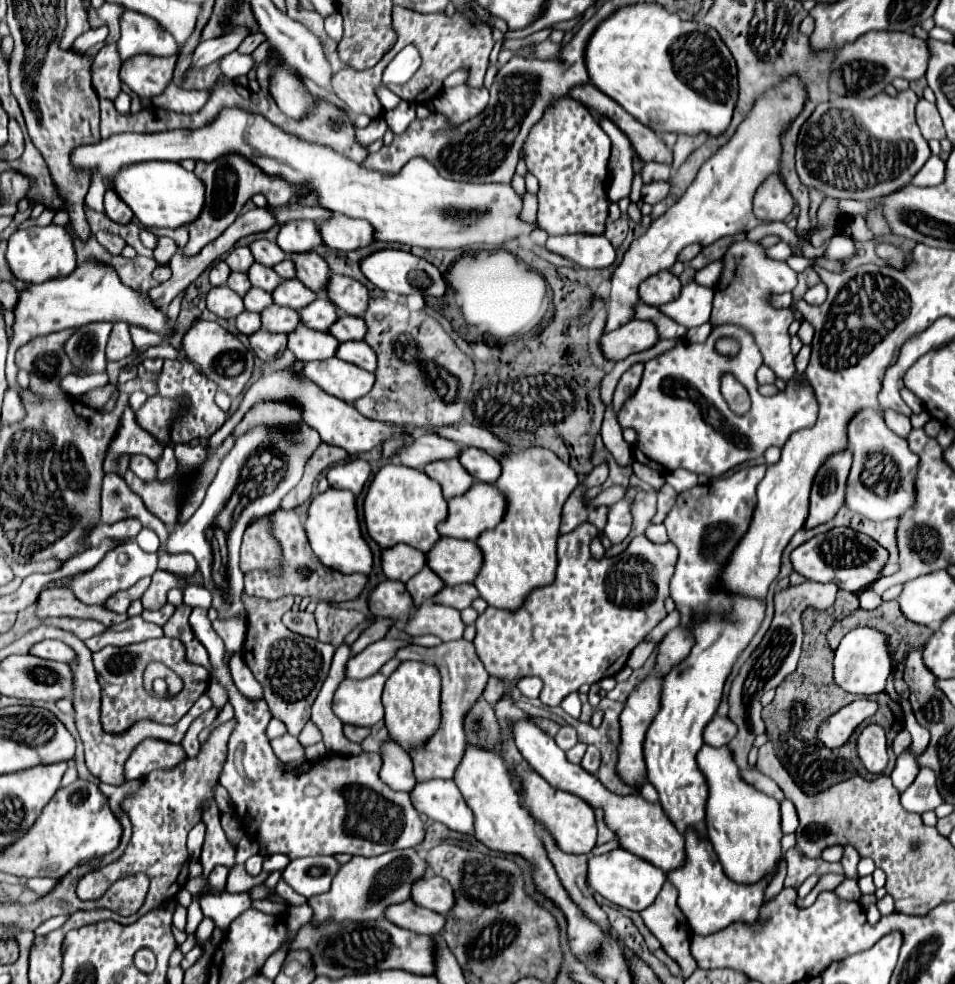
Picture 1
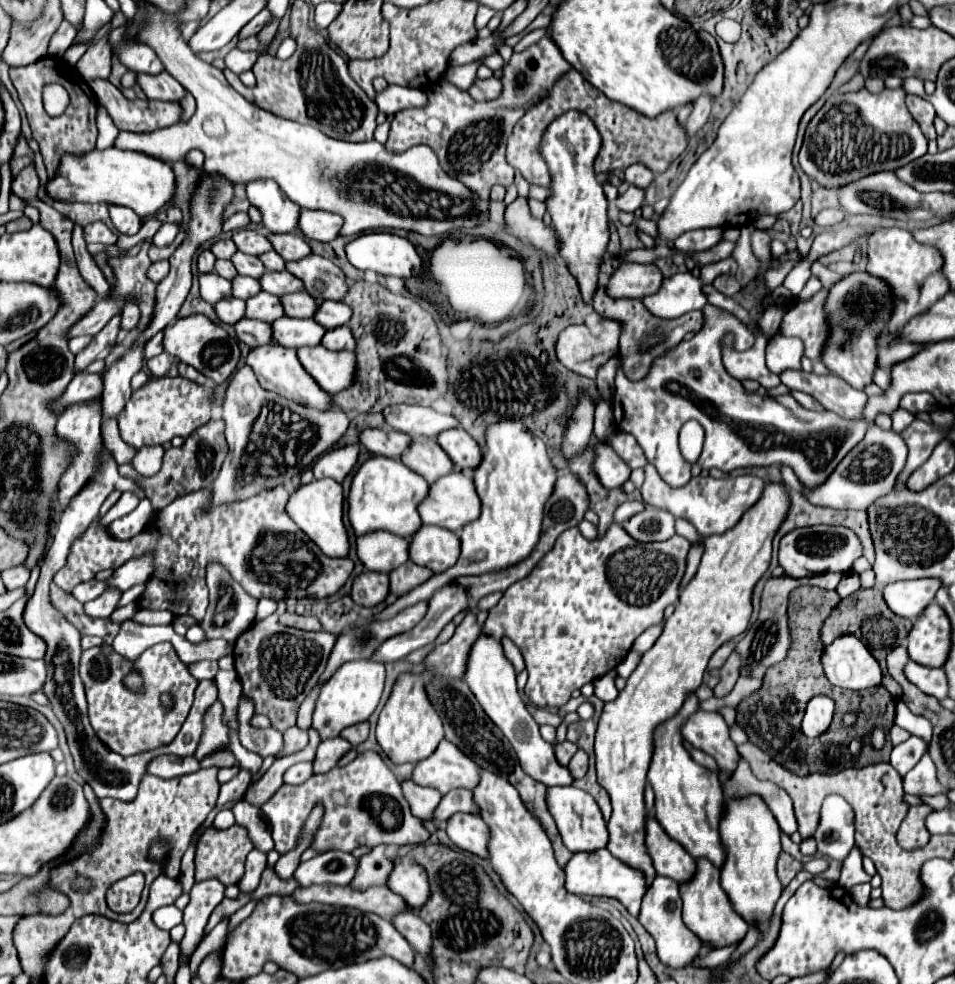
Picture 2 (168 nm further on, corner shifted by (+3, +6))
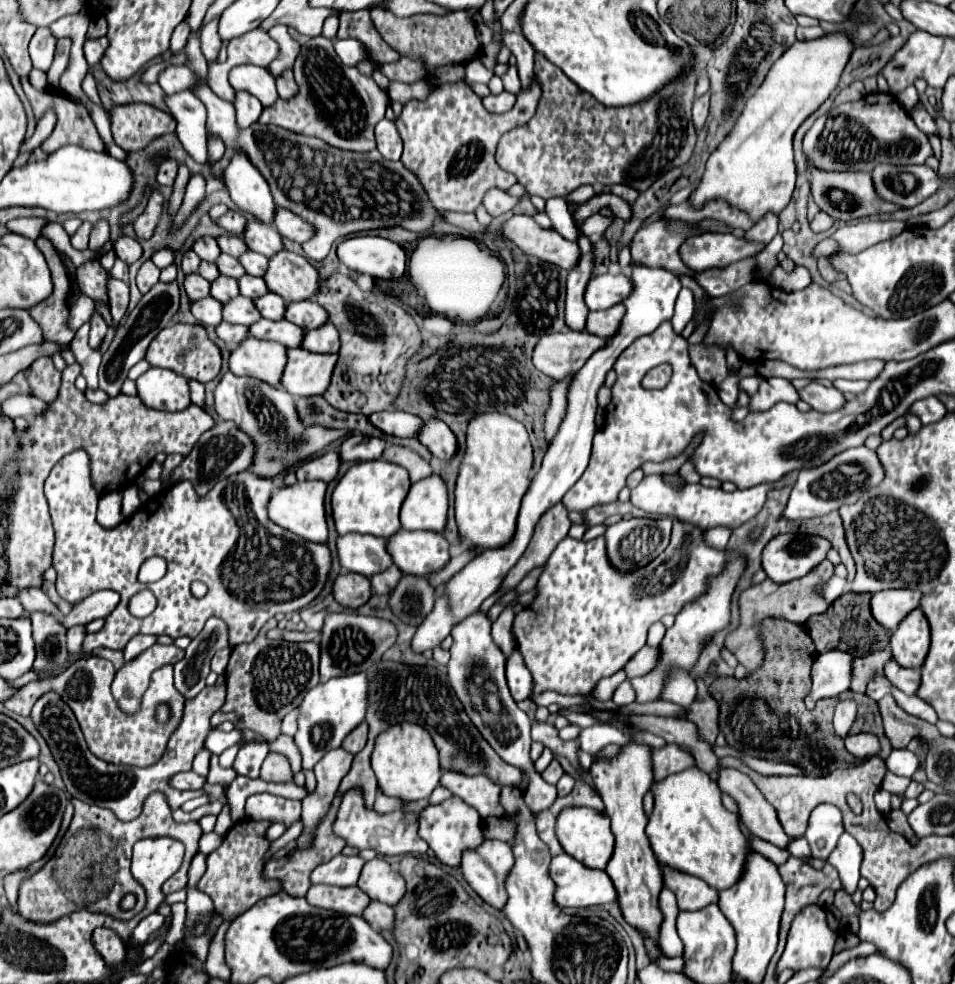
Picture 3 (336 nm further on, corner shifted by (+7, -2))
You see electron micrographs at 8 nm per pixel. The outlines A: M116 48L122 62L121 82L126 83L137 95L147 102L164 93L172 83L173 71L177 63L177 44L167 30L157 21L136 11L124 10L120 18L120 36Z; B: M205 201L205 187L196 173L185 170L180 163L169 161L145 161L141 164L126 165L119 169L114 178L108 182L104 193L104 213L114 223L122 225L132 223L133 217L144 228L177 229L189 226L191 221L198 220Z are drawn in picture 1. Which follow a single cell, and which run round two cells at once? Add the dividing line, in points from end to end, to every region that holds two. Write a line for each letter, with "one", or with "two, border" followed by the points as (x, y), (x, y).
A: two, border (175, 55), (153, 56), (140, 53), (122, 62)
B: two, border (108, 188), (130, 208), (134, 215)

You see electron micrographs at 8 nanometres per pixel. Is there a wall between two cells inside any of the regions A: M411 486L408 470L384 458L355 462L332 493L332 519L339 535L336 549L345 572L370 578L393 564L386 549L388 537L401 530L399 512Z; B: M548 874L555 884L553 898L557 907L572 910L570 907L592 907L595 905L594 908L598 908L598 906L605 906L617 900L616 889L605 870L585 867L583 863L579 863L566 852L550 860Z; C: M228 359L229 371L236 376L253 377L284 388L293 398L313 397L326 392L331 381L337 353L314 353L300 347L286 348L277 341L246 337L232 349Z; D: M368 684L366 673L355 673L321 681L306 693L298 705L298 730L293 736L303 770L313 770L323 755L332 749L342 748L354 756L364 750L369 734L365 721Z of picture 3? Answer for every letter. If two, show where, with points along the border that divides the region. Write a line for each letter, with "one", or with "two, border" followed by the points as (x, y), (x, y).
A: two, border (339, 536), (346, 533), (367, 533), (387, 539)
B: one
C: two, border (287, 348), (284, 352), (286, 361), (279, 378), (281, 387)
D: two, border (364, 720), (343, 739), (341, 747)

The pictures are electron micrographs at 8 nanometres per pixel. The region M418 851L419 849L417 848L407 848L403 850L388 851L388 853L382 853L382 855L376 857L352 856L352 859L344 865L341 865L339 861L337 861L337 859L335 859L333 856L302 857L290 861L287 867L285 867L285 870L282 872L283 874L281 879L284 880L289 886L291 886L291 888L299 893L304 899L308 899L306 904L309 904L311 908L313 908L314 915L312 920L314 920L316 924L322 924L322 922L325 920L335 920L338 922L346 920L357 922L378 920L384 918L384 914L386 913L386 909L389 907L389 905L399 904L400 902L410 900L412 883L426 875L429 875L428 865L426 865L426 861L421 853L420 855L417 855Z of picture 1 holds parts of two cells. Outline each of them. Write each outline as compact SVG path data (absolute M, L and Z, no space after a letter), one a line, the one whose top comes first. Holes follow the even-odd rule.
M407 848L403 850L388 851L376 857L352 856L352 859L342 865L331 885L331 890L311 897L306 904L313 908L313 918L316 924L325 920L335 921L369 921L384 918L387 907L410 900L411 885L416 880L429 875L428 865L423 855L417 855L419 849Z
M333 856L302 857L290 861L282 872L281 879L309 900L331 890L335 874L341 867Z

